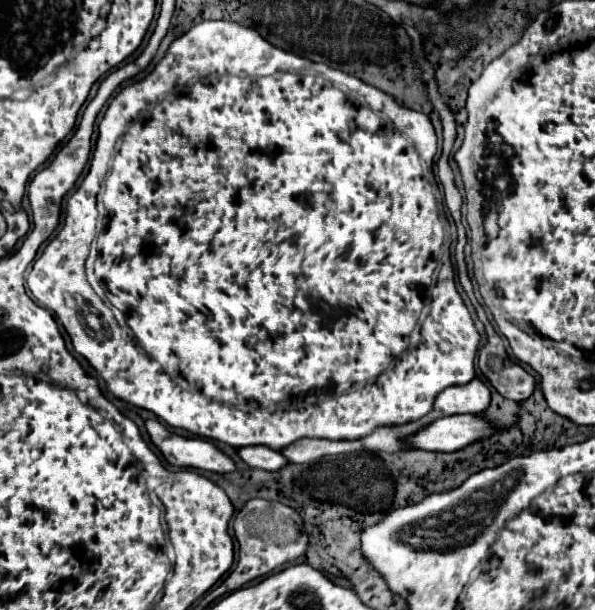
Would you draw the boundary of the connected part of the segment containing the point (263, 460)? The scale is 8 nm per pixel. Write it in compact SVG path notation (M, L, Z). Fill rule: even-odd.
M268 445L242 447L242 449L238 449L238 455L250 467L264 469L264 471L280 471L280 469L284 469L288 465L288 459L280 451L270 449Z

